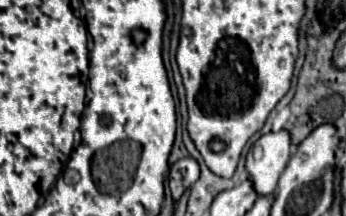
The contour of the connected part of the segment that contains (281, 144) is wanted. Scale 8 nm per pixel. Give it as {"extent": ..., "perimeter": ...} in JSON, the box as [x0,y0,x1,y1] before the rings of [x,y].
{"extent":[246,130,292,194],"perimeter":[[[288,130],[262,134],[254,142],[252,150],[248,152],[246,168],[258,194],[274,194],[280,174],[290,160],[290,144],[292,142],[288,138]]]}

